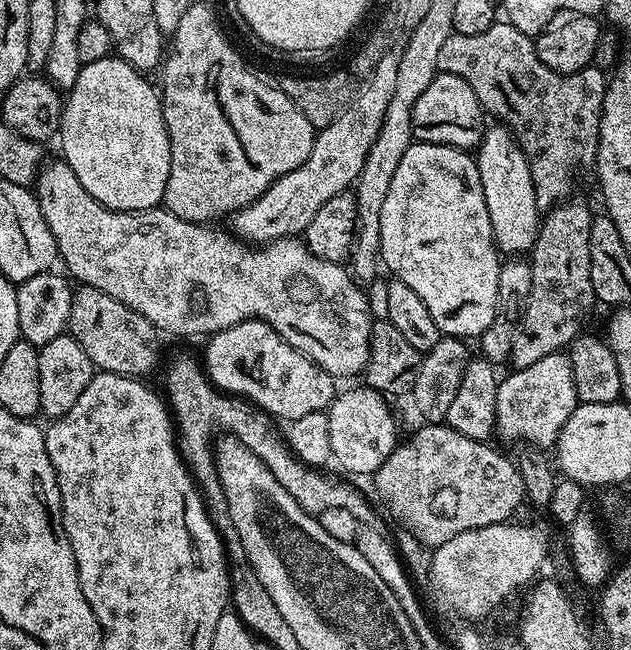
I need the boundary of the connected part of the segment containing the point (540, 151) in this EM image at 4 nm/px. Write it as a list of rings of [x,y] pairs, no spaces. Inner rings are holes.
[[[497,22],[482,34],[458,34],[453,32],[442,45],[436,63],[439,71],[454,74],[474,90],[480,107],[489,117],[503,124],[518,146],[526,154],[530,166],[530,178],[534,178],[534,198],[541,210],[551,210],[569,195],[576,171],[580,167],[591,169],[596,162],[600,145],[600,115],[604,109],[606,76],[595,66],[583,68],[574,74],[558,74],[547,68],[538,58],[536,41],[529,33],[518,30],[513,24]]]

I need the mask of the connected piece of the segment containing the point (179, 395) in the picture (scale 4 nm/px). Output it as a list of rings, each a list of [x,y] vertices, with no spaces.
[[[192,356],[174,357],[168,364],[168,373],[164,376],[164,384],[168,387],[166,403],[174,421],[178,440],[192,440],[192,464],[194,464],[192,481],[194,481],[200,490],[200,496],[204,500],[204,508],[208,511],[208,517],[211,518],[212,525],[216,527],[216,533],[219,534],[221,540],[230,540],[230,542],[234,544],[236,539],[238,539],[238,530],[234,526],[234,518],[230,516],[230,510],[226,502],[226,494],[224,493],[222,482],[218,478],[216,461],[213,456],[214,437],[217,435],[216,428],[221,428],[219,431],[224,434],[235,434],[242,443],[246,443],[247,440],[264,440],[264,444],[260,444],[260,448],[256,448],[254,454],[258,452],[280,452],[280,443],[285,439],[277,429],[275,432],[274,429],[268,428],[271,424],[274,424],[273,417],[269,416],[268,413],[262,411],[261,408],[253,407],[253,405],[241,397],[220,391],[220,389],[209,380],[203,363],[201,363],[197,357],[196,360]]]

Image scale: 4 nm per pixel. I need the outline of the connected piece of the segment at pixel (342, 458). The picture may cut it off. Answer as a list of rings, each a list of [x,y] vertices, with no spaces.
[[[367,386],[359,387],[341,391],[326,410],[330,418],[330,450],[333,461],[346,471],[371,477],[396,449],[396,420],[388,405],[391,403],[381,393]]]

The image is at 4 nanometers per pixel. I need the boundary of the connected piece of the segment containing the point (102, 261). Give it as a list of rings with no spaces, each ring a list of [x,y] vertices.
[[[63,160],[50,163],[37,173],[34,182],[36,198],[42,207],[43,217],[46,218],[50,226],[51,233],[54,234],[57,253],[61,261],[65,262],[70,270],[69,275],[75,280],[80,280],[80,284],[102,290],[103,293],[110,294],[116,301],[122,302],[128,309],[135,313],[142,314],[147,321],[154,325],[161,333],[168,332],[176,336],[211,336],[216,332],[229,329],[230,326],[237,325],[238,322],[246,320],[265,320],[270,327],[280,335],[290,346],[294,346],[304,356],[309,356],[315,364],[322,370],[326,370],[333,378],[340,376],[359,377],[364,371],[370,358],[370,330],[374,319],[371,310],[368,308],[368,298],[365,289],[354,279],[351,271],[343,263],[334,260],[323,260],[313,254],[303,239],[287,236],[281,240],[273,240],[271,244],[263,246],[249,246],[245,241],[235,238],[231,233],[220,230],[212,230],[210,226],[190,223],[188,220],[180,219],[168,209],[157,206],[150,211],[124,212],[114,211],[112,208],[104,207],[96,199],[87,194],[85,187],[78,182],[77,176]]]

